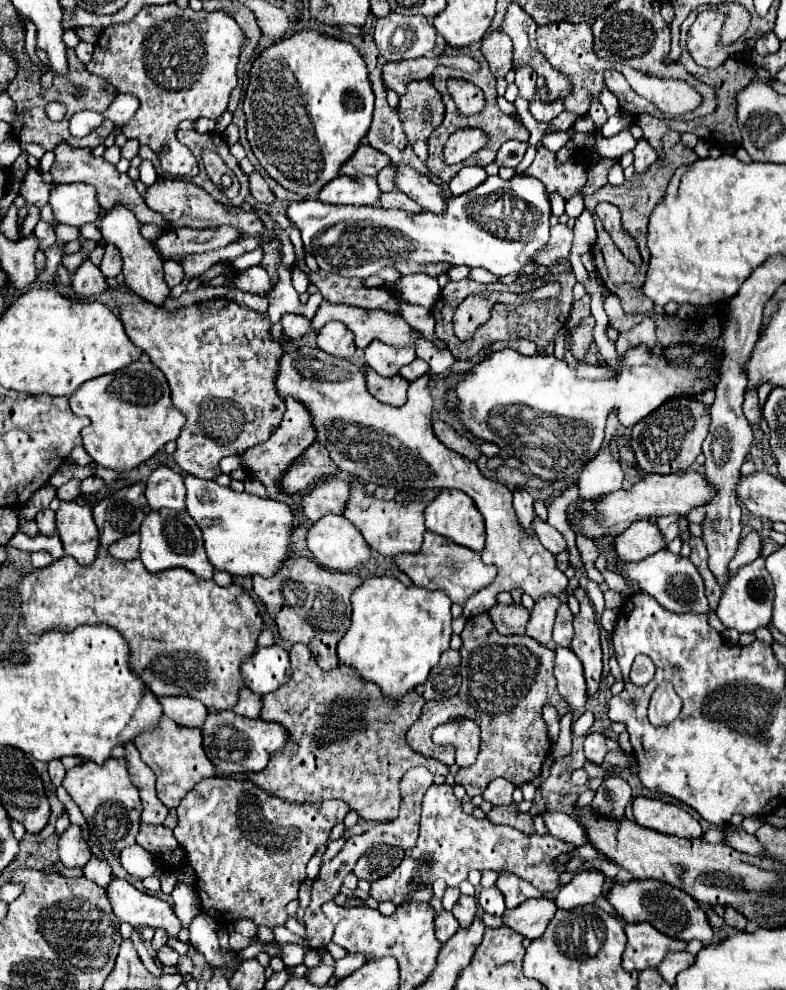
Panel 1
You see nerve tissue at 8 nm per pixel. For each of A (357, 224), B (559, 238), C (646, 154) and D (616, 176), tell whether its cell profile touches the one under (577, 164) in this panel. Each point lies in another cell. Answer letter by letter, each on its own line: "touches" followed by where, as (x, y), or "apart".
A: touches (539, 180)
B: apart
C: apart
D: apart

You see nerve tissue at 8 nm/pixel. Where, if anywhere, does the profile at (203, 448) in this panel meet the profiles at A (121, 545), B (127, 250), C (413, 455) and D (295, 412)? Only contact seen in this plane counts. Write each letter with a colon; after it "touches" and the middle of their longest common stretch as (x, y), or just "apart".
A: apart
B: touches (141, 297)
C: touches (275, 378)
D: touches (272, 432)

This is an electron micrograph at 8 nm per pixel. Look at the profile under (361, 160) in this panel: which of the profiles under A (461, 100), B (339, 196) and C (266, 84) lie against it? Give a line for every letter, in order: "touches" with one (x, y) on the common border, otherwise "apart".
A: apart
B: touches (357, 177)
C: touches (347, 158)

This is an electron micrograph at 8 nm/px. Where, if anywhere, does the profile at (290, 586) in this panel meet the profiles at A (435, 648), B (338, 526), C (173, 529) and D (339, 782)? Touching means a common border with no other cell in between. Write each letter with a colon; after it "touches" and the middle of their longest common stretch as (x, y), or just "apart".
A: touches (350, 622)
B: touches (329, 568)
C: apart
D: touches (315, 657)

